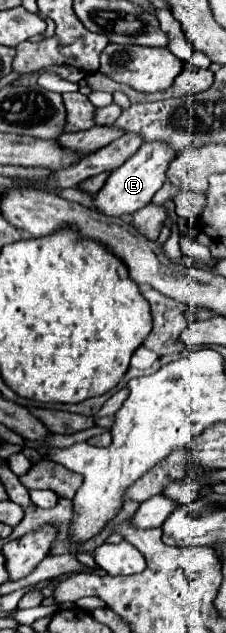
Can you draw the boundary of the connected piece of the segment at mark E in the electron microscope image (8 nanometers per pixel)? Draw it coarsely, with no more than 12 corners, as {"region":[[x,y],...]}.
{"region":[[144,143],[96,195],[104,215],[132,215],[164,185],[178,151]]}

